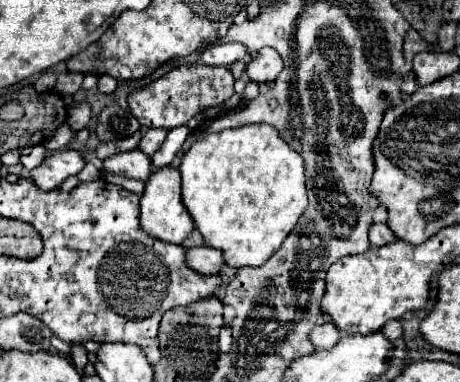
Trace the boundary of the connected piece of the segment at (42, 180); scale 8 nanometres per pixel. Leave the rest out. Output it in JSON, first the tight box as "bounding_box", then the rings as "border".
{"bounding_box":[31,149,85,191],"border":[[[63,149],[53,153],[37,169],[33,169],[31,177],[41,189],[49,191],[49,189],[57,189],[67,177],[77,175],[83,167],[85,167],[85,159],[81,151]]]}

